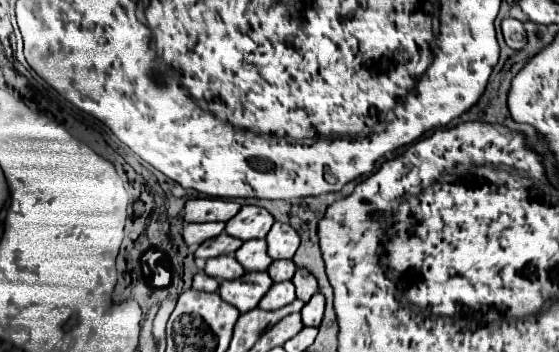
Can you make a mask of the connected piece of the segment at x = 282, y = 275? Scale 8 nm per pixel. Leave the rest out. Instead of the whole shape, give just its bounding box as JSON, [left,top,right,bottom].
[268,259,296,283]

